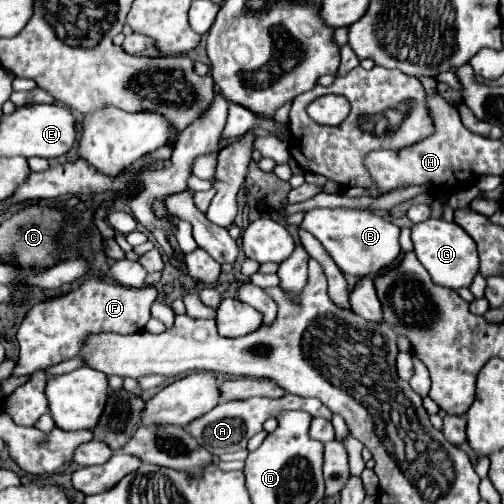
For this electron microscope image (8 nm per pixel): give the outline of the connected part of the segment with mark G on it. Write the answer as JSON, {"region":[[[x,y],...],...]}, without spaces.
{"region":[[[434,218],[414,224],[412,242],[414,242],[416,258],[430,272],[434,284],[440,284],[440,286],[452,288],[452,290],[470,288],[470,284],[480,268],[480,260],[478,260],[480,256],[478,256],[476,242],[458,224],[446,222],[446,220],[434,220]]]}

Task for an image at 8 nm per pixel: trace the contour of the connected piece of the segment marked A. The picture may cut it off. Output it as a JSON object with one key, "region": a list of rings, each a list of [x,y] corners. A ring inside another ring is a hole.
{"region":[[[286,394],[278,400],[272,398],[252,398],[252,400],[240,400],[240,402],[222,402],[216,408],[212,408],[208,414],[196,418],[194,422],[190,422],[184,430],[188,434],[192,434],[192,438],[208,448],[208,452],[212,456],[218,456],[220,452],[236,452],[246,448],[248,440],[262,430],[262,424],[270,418],[276,416],[280,410],[306,410],[312,416],[322,416],[322,418],[332,418],[332,412],[328,412],[328,408],[324,408],[324,404],[320,404],[320,400],[316,398],[300,398],[300,396],[292,396]]]}

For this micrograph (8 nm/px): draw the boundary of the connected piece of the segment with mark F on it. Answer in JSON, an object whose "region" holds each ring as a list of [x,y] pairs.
{"region":[[[106,274],[86,278],[76,290],[60,294],[56,298],[48,298],[36,306],[32,306],[20,328],[18,328],[18,344],[20,356],[14,368],[14,376],[32,374],[36,370],[46,370],[62,360],[74,358],[80,350],[80,342],[88,334],[98,332],[118,332],[118,334],[134,334],[144,330],[150,320],[150,306],[156,300],[158,290],[154,284],[144,288],[128,288],[116,284]]]}

